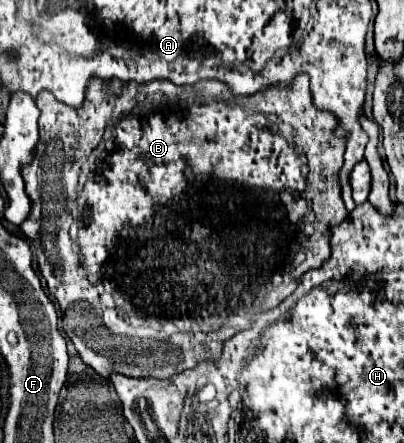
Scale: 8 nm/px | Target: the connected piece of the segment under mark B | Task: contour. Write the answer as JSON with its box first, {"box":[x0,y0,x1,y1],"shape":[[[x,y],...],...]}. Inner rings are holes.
{"box":[21,75,345,377],"shape":[[[297,75],[293,79],[293,83],[287,85],[271,85],[255,95],[233,95],[229,91],[229,87],[223,81],[197,81],[193,87],[191,85],[175,85],[167,79],[153,79],[149,83],[131,83],[131,81],[119,81],[119,79],[97,79],[93,77],[87,85],[87,93],[85,93],[85,101],[79,109],[71,109],[69,105],[57,101],[51,91],[41,91],[35,99],[41,117],[39,117],[39,143],[33,151],[33,161],[23,167],[21,175],[25,181],[25,191],[31,199],[31,213],[25,219],[25,223],[21,223],[21,231],[25,233],[27,239],[31,239],[35,249],[57,249],[57,261],[49,261],[47,255],[41,251],[37,255],[39,261],[39,269],[41,275],[45,277],[51,295],[57,299],[63,315],[63,331],[65,335],[73,341],[77,353],[81,355],[83,363],[87,363],[89,367],[93,367],[101,377],[107,377],[111,373],[123,373],[127,377],[171,377],[175,373],[181,373],[189,367],[195,367],[199,361],[215,361],[221,355],[223,343],[227,339],[231,339],[235,333],[249,329],[253,323],[253,315],[233,315],[235,307],[243,307],[249,313],[257,313],[257,311],[265,311],[265,309],[273,309],[275,305],[279,305],[285,297],[289,297],[295,287],[297,281],[301,279],[303,273],[307,273],[309,269],[317,269],[321,267],[323,261],[317,259],[319,251],[315,251],[315,255],[309,255],[309,241],[311,241],[311,231],[315,227],[315,217],[309,213],[311,203],[317,201],[317,185],[319,183],[337,183],[337,171],[341,161],[341,153],[345,149],[345,139],[333,135],[337,131],[339,119],[337,115],[333,115],[331,111],[321,111],[317,109],[317,105],[313,103],[311,97],[311,89],[309,89],[309,75]],[[65,143],[69,143],[69,147],[81,147],[81,155],[65,155]],[[67,213],[73,219],[73,227],[77,227],[77,235],[69,237],[69,223],[67,223]],[[195,223],[209,223],[213,227],[211,235],[207,239],[201,241],[193,241],[189,239],[191,235],[191,227]],[[261,285],[269,285],[269,305],[263,297],[263,305],[259,307],[257,301],[253,301],[253,297],[259,293],[261,297]],[[97,287],[103,287],[107,297],[101,299],[97,297]],[[109,299],[111,303],[111,313],[107,313],[105,309],[105,301]]]}

